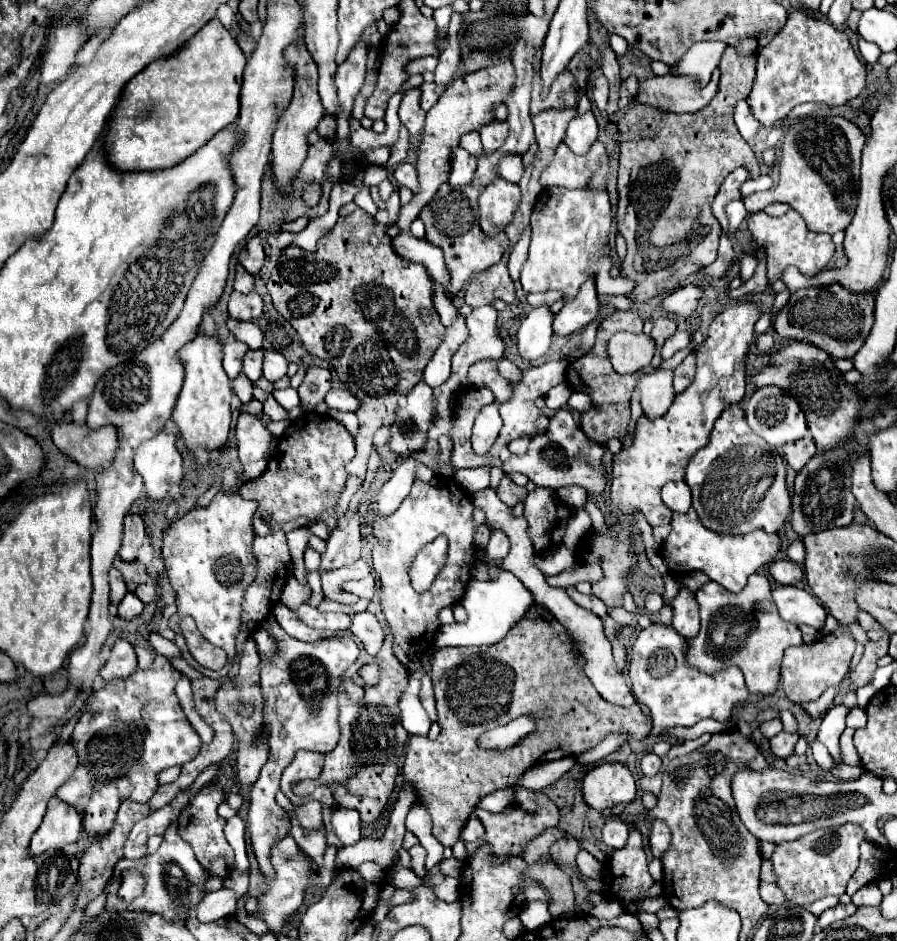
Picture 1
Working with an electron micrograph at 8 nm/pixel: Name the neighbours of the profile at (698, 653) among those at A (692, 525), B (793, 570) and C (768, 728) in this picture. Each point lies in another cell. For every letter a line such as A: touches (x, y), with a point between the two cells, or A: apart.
A: touches (730, 590)
B: touches (769, 578)
C: apart

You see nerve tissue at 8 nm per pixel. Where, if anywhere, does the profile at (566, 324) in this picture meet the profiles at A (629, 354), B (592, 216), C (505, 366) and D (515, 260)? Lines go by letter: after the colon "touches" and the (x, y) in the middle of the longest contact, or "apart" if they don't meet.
A: apart
B: touches (580, 288)
C: apart
D: apart

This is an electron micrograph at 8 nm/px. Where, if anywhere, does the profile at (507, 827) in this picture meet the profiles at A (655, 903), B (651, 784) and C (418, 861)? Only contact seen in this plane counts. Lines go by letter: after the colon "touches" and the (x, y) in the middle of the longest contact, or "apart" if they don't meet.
A: apart
B: apart
C: apart

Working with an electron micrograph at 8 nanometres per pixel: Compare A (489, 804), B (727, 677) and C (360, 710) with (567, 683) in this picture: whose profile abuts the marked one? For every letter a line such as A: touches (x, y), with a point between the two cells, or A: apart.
A: touches (494, 791)
B: touches (651, 725)
C: touches (406, 749)

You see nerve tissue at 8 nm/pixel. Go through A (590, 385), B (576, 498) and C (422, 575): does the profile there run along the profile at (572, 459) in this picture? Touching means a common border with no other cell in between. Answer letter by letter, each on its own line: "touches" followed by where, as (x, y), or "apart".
A: touches (588, 437)
B: touches (576, 485)
C: apart

